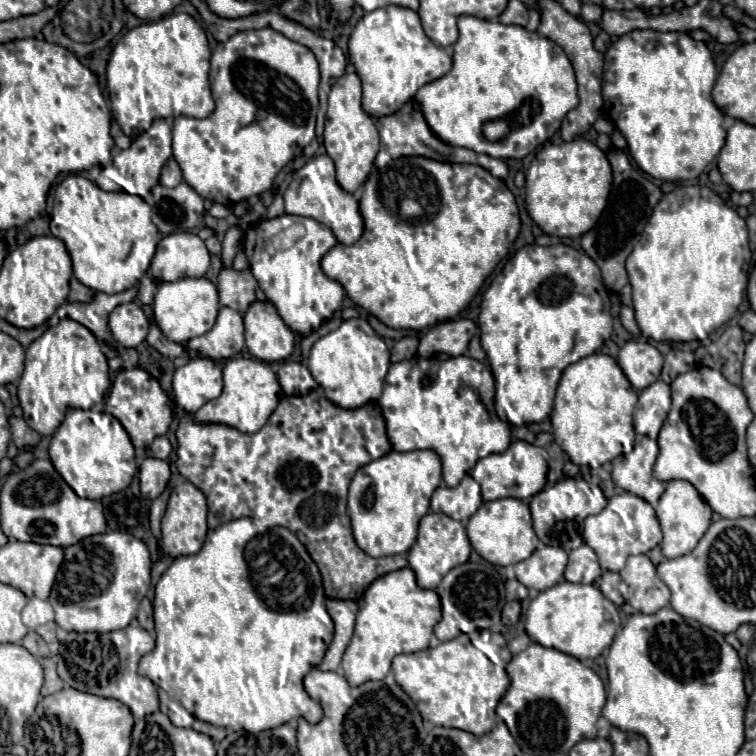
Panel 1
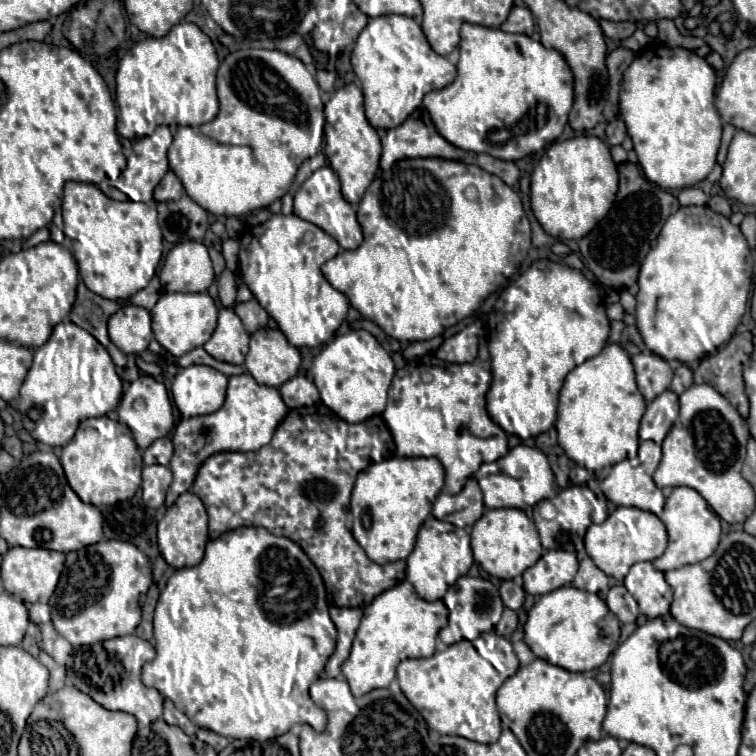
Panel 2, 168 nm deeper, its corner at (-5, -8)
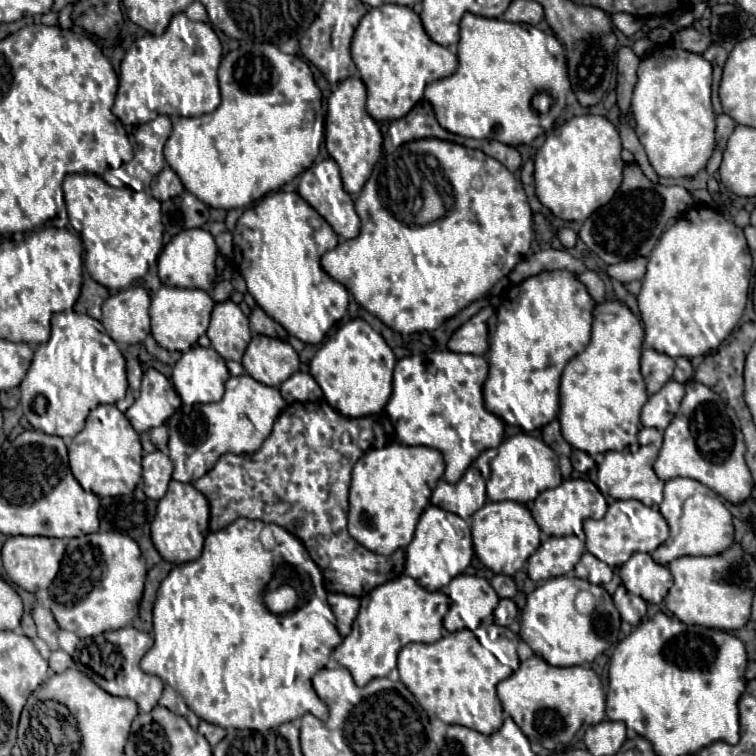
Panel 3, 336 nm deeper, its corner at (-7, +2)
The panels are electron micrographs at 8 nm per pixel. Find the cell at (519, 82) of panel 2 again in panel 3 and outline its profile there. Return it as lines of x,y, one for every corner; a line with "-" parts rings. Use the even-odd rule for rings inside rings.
467,12
461,20
457,70
425,88
425,98
431,102
437,122
465,138
499,140
509,146
533,142
545,132
539,112
531,104
533,96
549,92
555,98
555,108
563,110
567,92
571,90
565,62
549,54
545,40
547,36
535,26

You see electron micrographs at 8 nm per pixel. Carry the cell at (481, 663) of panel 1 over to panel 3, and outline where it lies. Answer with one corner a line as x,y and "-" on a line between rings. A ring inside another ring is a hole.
493,614
483,618
477,630
469,630
465,626
463,630
447,632
447,636
433,644
411,642
403,646
397,658
401,682
431,720
439,718
445,724
461,724
481,734
493,734
503,724
503,710
497,700
495,686
520,666
517,654
519,636
509,628
495,624

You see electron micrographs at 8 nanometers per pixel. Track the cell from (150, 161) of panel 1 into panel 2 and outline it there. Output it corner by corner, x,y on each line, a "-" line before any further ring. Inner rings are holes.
159,126
151,136
145,136
133,144
133,152
127,157
127,168
114,181
103,180
98,187
108,197
123,201
126,199
135,202
149,202
153,198
155,186
161,182
165,172
169,170
169,160
167,160
167,150
173,142
171,130
167,126

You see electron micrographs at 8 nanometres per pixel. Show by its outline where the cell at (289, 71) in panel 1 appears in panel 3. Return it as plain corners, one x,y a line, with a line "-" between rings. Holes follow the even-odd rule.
273,44
241,46
241,48
233,50
233,52
229,52
219,66
219,88
221,104
219,104
219,108
215,112
203,114
203,116
195,116
195,118
181,118
181,116
173,118
173,132
171,132
171,138
165,144
165,160
175,170
175,174
179,174
179,180
183,182
185,190
189,190
191,194
195,194
201,202
207,202
207,206
211,206
211,208
231,210
231,208
249,206
251,202
263,198
263,194
273,192
273,190
279,190
281,186
289,184
297,174
301,174
303,170
307,170
313,164
315,156
319,154
321,142
323,142
325,110
321,90
315,86
315,80
313,80
313,74
309,70
309,66
301,58
297,58
297,56
283,54

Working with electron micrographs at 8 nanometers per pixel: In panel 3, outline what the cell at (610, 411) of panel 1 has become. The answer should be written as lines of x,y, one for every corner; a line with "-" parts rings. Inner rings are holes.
607,298
595,304
591,342
565,366
560,382
559,422
573,448
595,456
607,450
625,450
637,440
639,412
649,398
639,370
643,338
641,320
621,300

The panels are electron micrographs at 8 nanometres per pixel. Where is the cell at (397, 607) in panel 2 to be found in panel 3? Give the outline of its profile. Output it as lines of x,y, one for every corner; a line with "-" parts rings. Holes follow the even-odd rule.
403,574
391,582
385,582
361,600
361,608
351,632
343,638
343,644
335,648
333,658
339,666
351,672
357,686
365,686
369,680
377,676
387,676
395,668
397,654
405,644
429,644
441,638
443,616
447,614
449,604
451,600
445,592
423,590
411,576

